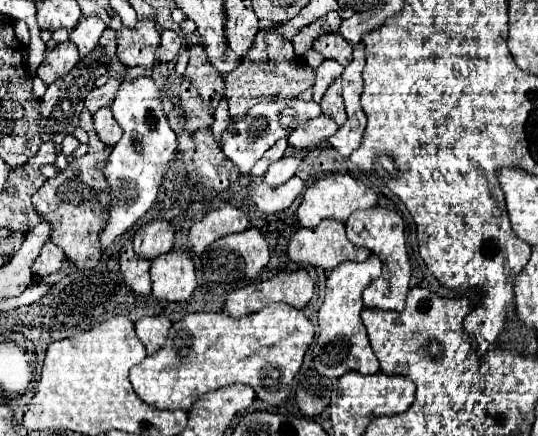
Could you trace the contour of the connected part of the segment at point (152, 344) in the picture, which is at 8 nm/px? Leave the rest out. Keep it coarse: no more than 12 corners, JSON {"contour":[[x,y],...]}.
{"contour":[[142,317],[136,333],[148,355],[166,343],[166,317]]}

